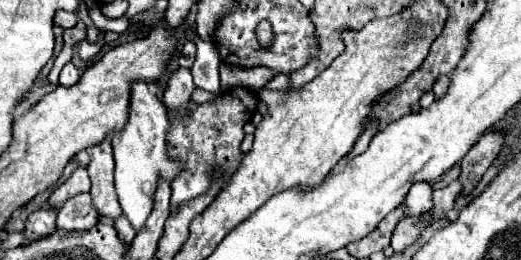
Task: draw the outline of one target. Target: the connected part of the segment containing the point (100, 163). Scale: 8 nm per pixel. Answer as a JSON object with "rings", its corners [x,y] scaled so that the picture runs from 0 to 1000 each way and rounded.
{"rings":[[[202,523],[198,546],[167,569],[175,623],[167,638],[171,677],[175,677],[175,754],[179,785],[186,785],[186,808],[194,831],[225,838],[232,831],[232,792],[225,777],[221,715],[217,715],[217,577],[213,577],[213,538]]]}

